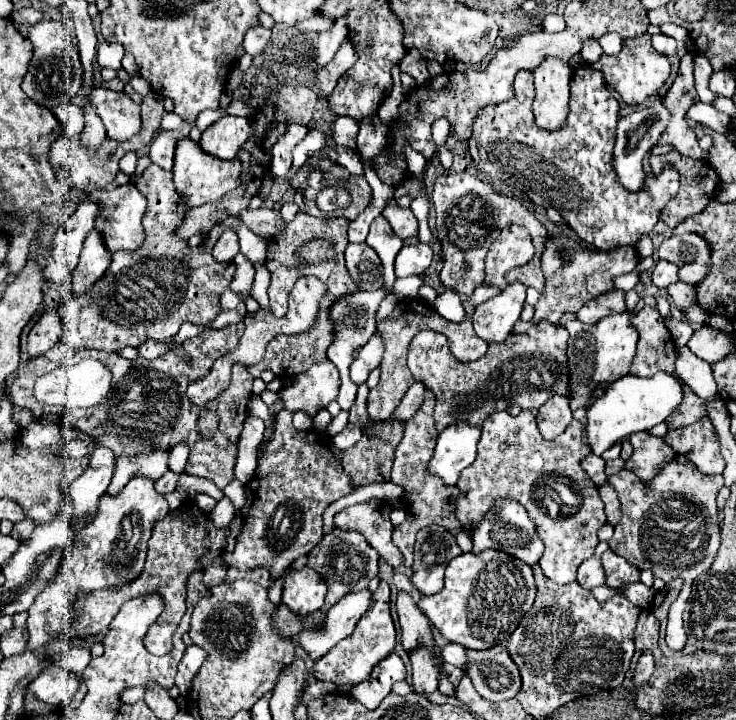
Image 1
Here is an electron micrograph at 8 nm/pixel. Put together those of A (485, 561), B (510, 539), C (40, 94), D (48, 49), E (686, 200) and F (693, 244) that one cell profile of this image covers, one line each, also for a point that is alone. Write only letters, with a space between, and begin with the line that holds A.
A
B
C D
E
F

